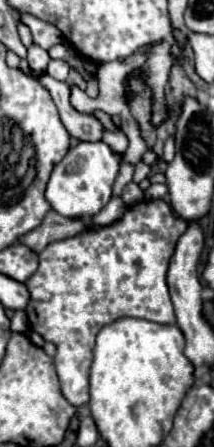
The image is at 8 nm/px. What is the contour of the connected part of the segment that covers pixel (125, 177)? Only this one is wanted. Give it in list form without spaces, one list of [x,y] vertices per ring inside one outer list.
[[[122,165],[120,167],[120,173],[114,182],[114,197],[118,197],[122,193],[122,189],[132,181],[132,175],[134,175],[134,165]]]

